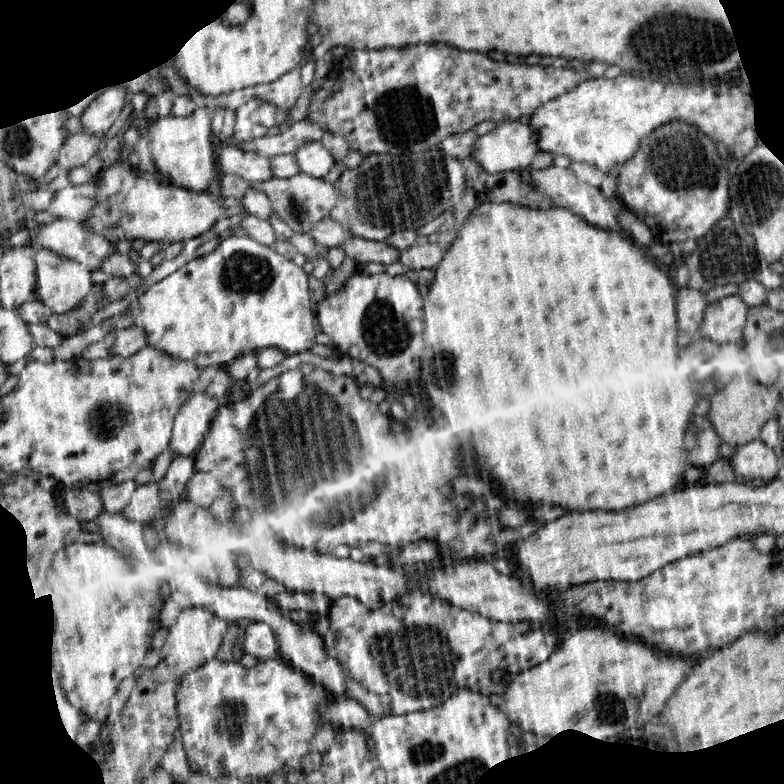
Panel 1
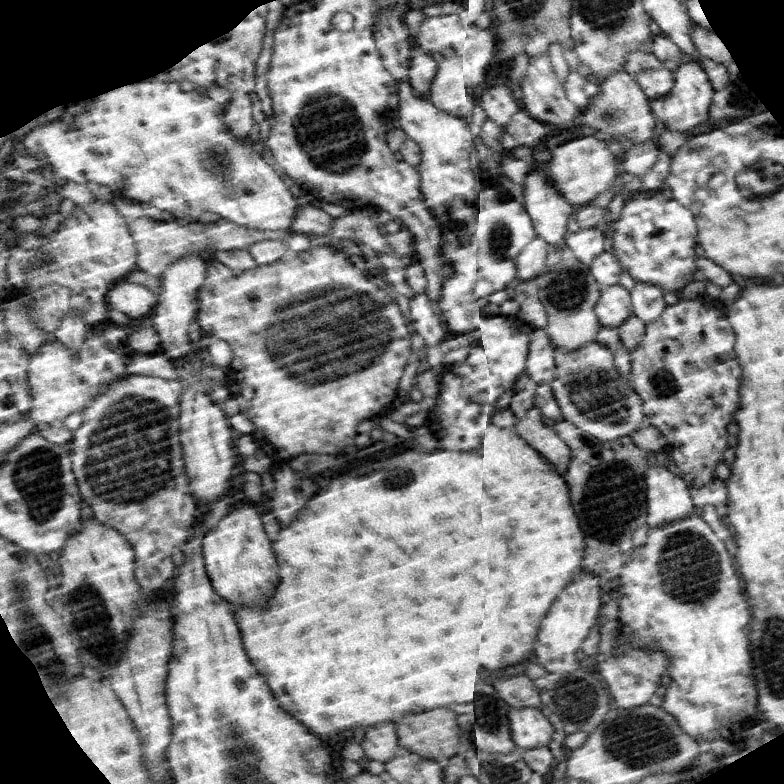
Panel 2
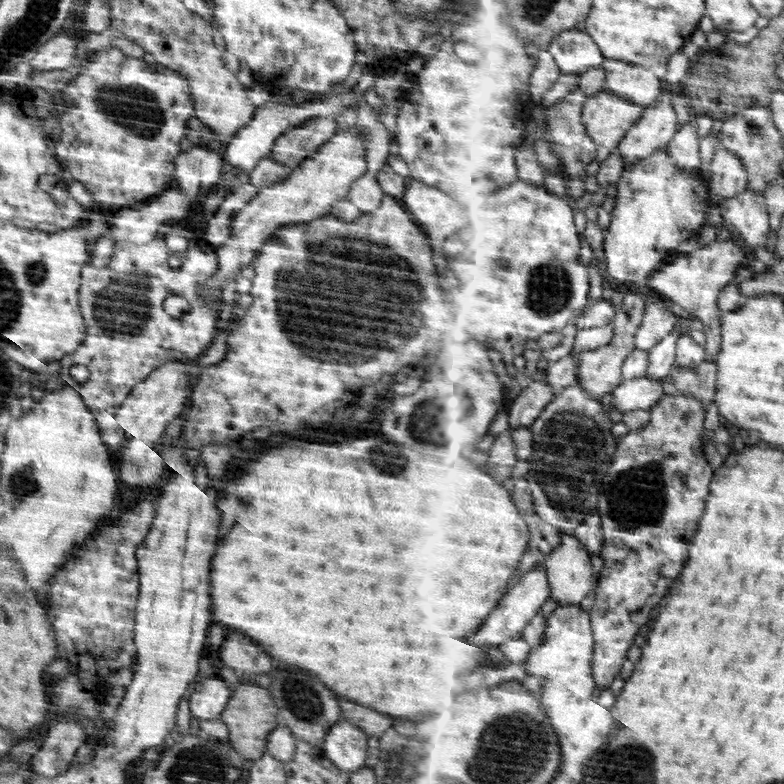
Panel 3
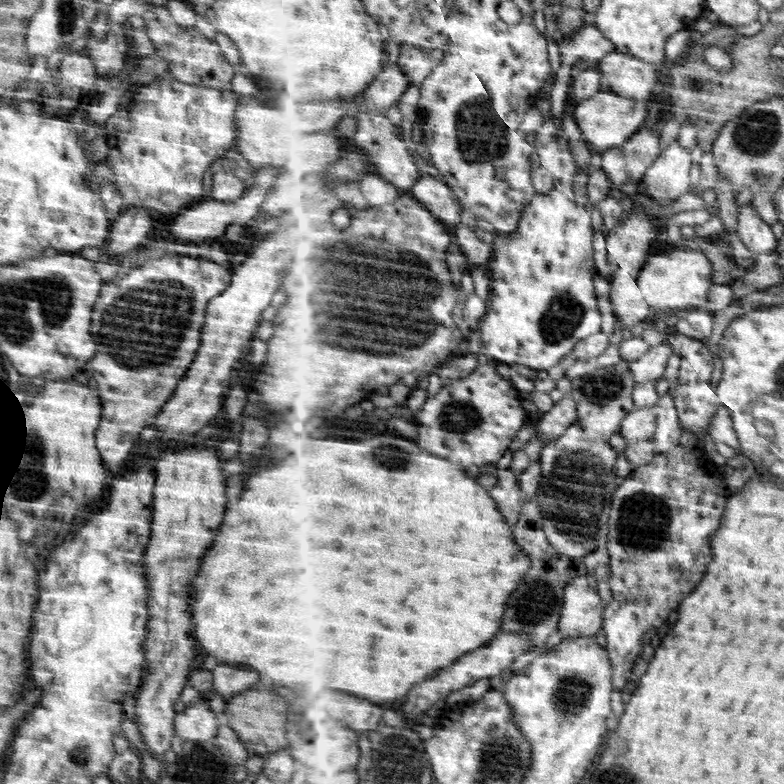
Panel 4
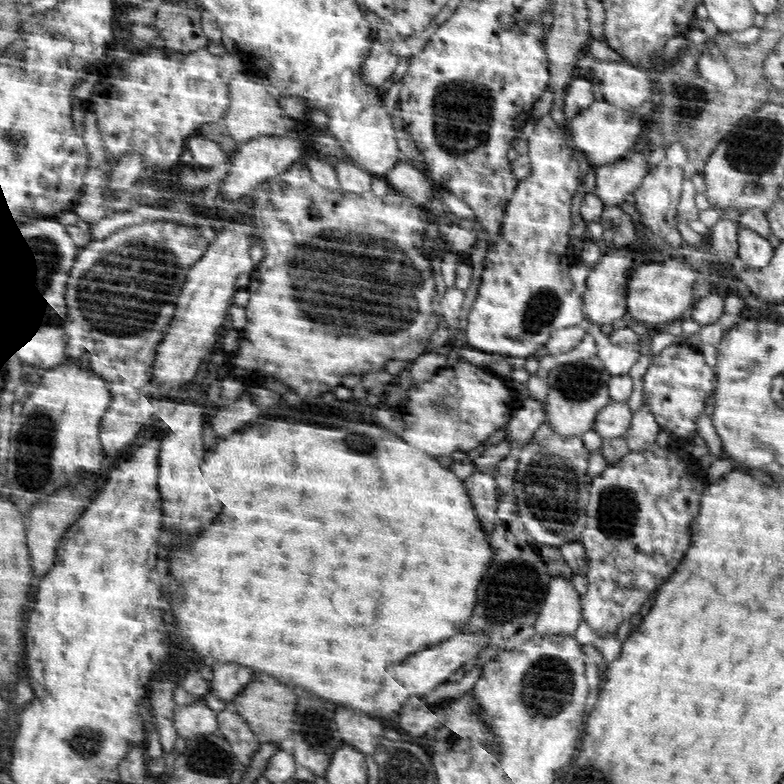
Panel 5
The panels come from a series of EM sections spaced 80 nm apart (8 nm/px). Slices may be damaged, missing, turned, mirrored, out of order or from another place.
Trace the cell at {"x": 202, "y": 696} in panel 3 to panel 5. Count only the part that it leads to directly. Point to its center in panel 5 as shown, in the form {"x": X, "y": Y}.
{"x": 195, "y": 720}

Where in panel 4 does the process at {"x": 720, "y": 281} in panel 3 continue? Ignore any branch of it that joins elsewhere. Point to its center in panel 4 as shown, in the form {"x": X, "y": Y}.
{"x": 680, "y": 281}

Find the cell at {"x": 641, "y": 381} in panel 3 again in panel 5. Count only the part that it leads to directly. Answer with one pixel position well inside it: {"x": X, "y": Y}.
{"x": 614, "y": 421}

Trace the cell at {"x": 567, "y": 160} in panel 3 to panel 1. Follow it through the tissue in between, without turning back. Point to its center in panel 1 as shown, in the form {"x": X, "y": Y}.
{"x": 69, "y": 323}

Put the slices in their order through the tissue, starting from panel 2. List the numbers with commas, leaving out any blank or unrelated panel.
2, 5, 4, 1, 3

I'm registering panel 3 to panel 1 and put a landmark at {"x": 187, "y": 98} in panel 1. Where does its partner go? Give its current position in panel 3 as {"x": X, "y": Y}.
{"x": 731, "y": 308}

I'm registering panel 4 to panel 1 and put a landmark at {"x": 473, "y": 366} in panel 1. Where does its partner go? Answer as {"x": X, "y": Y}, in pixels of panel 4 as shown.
{"x": 392, "y": 487}

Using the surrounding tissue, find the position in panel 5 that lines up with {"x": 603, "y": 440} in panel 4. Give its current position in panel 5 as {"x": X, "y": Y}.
{"x": 584, "y": 427}

